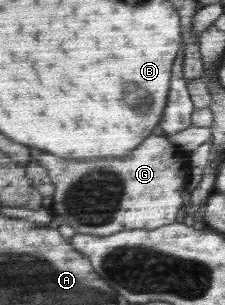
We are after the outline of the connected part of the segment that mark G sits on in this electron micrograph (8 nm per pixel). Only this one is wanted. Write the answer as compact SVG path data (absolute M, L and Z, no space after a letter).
M148 135L138 148L122 158L96 158L96 160L73 159L50 154L39 148L29 147L31 158L48 171L55 186L53 203L58 217L71 226L76 233L110 237L121 230L157 229L174 223L181 206L182 192L186 189L191 174L190 153L173 145L165 136Z

